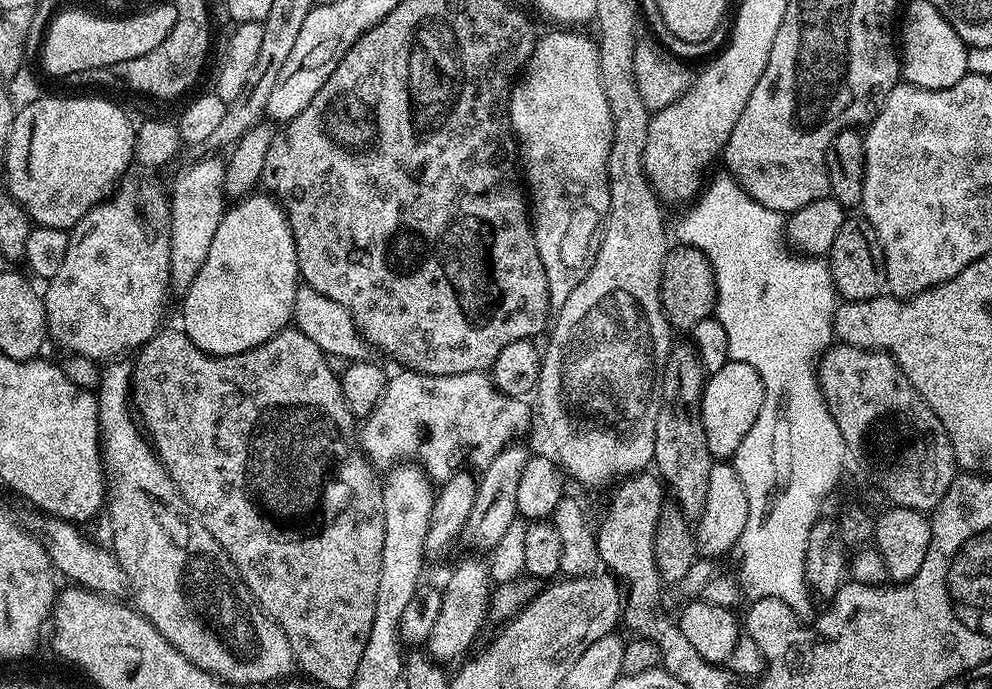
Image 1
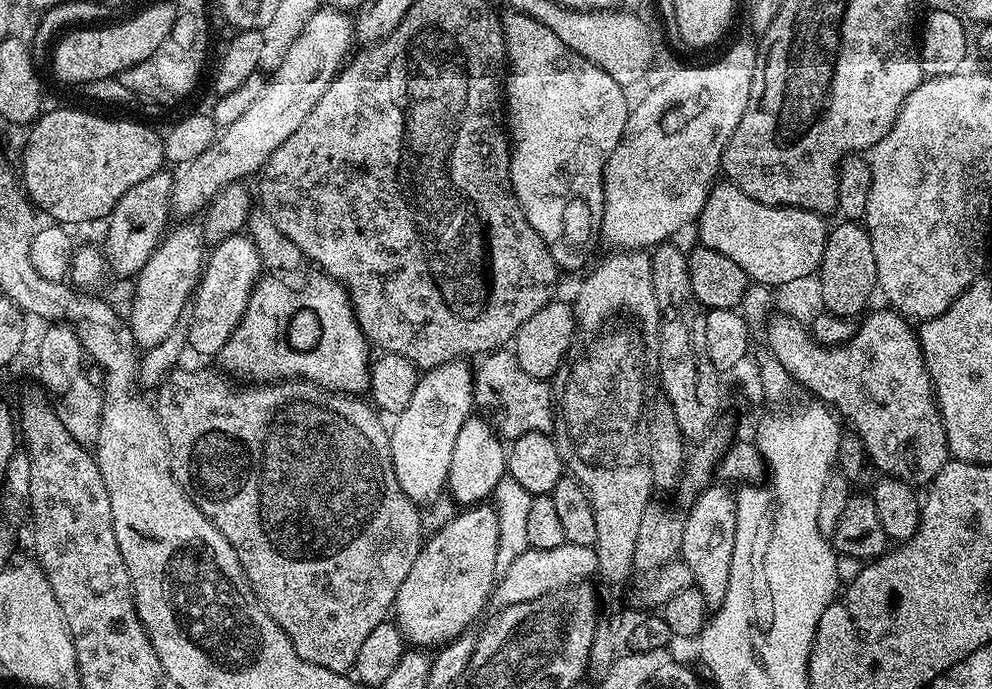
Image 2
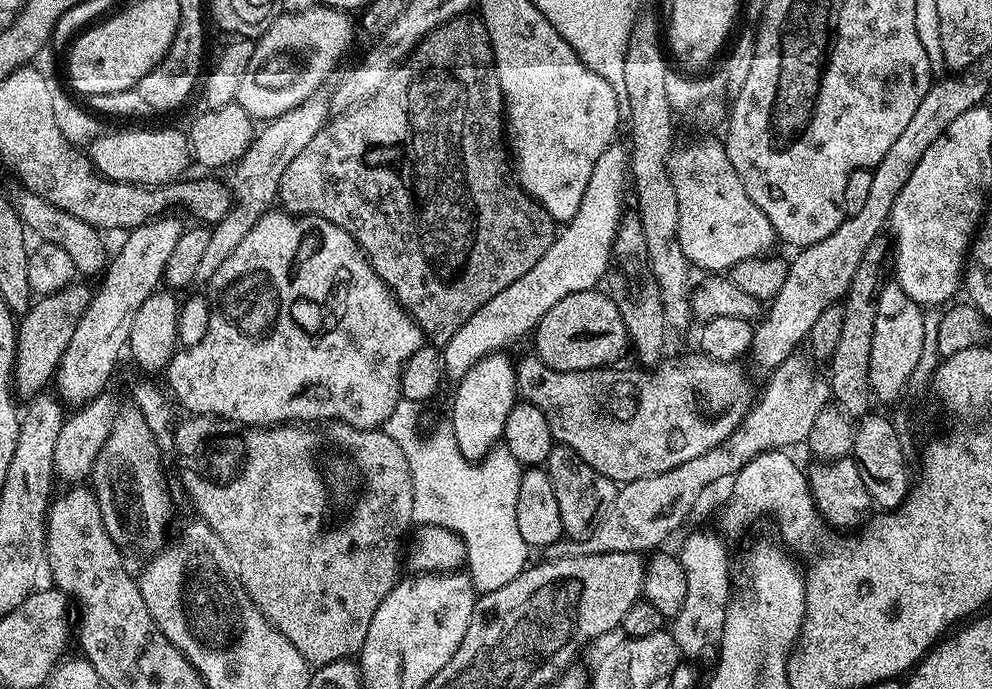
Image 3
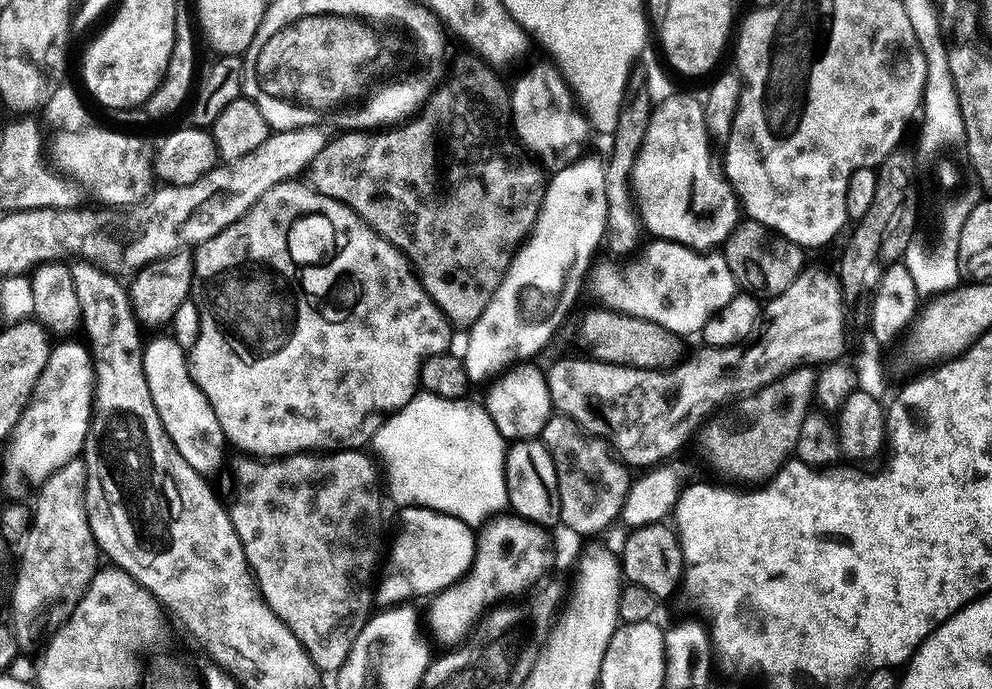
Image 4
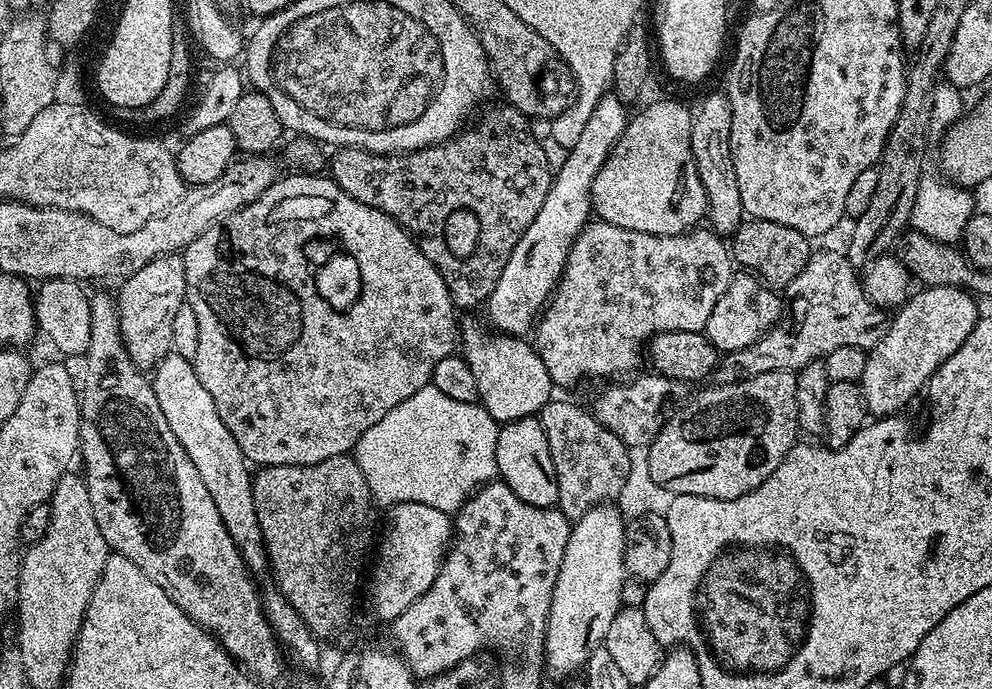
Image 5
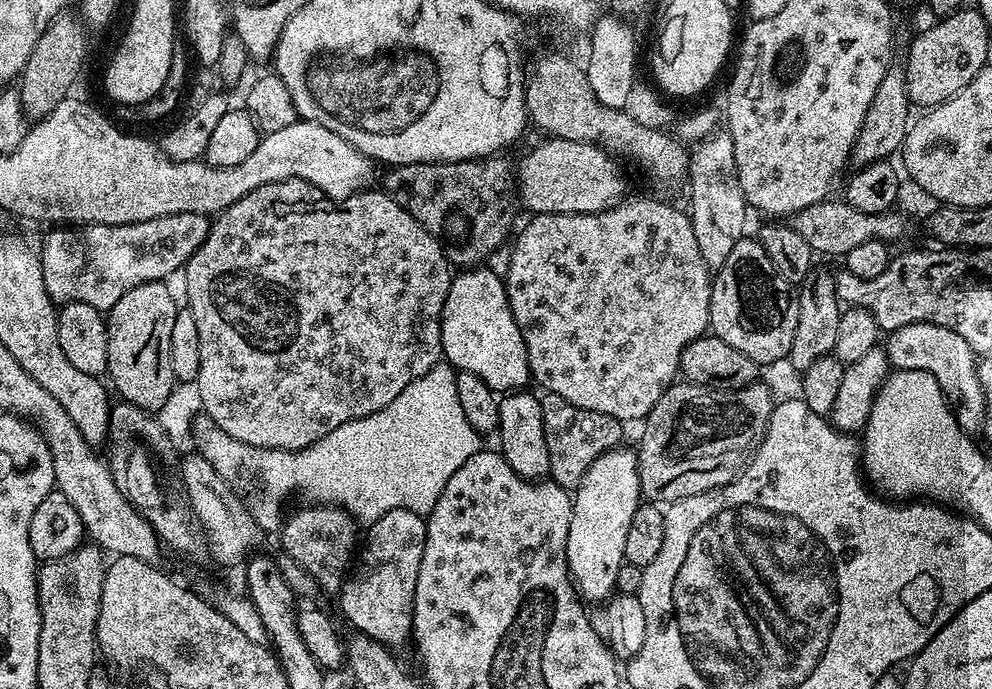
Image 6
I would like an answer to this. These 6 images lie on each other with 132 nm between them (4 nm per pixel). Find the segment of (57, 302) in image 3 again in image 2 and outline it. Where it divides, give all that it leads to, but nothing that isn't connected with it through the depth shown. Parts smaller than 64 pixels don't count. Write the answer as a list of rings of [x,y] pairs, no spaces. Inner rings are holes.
[[[161,170],[150,174],[143,182],[130,186],[122,198],[114,206],[114,210],[106,218],[108,237],[104,240],[104,252],[108,255],[108,264],[118,276],[135,277],[136,273],[146,266],[146,262],[154,254],[154,250],[164,239],[164,233],[170,227],[168,216],[172,210],[173,173]]]

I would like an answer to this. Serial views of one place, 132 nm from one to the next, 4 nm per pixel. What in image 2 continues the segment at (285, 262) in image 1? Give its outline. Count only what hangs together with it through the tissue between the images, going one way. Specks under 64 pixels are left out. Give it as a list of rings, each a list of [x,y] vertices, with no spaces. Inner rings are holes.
[[[244,234],[226,238],[207,253],[200,274],[200,283],[190,301],[193,318],[190,321],[188,348],[200,356],[215,357],[240,325],[254,282],[261,279],[262,265],[254,242]]]

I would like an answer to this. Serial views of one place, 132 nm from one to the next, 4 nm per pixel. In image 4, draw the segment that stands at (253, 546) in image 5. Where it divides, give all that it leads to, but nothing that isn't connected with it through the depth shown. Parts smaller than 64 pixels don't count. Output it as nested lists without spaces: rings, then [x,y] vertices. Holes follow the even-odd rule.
[[[171,334],[149,339],[144,346],[144,373],[146,386],[150,386],[150,398],[154,398],[154,410],[158,410],[158,418],[162,418],[170,442],[174,442],[178,454],[182,454],[196,472],[209,474],[223,460],[226,441],[210,402],[206,402],[206,394],[198,390],[188,373],[186,350],[178,346]]]

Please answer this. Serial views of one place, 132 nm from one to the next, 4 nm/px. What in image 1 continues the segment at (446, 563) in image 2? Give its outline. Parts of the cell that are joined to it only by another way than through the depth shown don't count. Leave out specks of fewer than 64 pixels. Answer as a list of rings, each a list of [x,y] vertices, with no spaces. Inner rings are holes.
[[[513,442],[508,447],[503,448],[479,473],[474,506],[470,506],[470,518],[466,518],[462,533],[462,540],[465,540],[470,547],[485,548],[485,550],[496,548],[498,542],[502,542],[502,534],[506,534],[506,530],[510,530],[510,526],[517,523],[518,481],[522,479],[522,469],[526,466],[529,455],[529,449],[524,449],[520,442]]]

